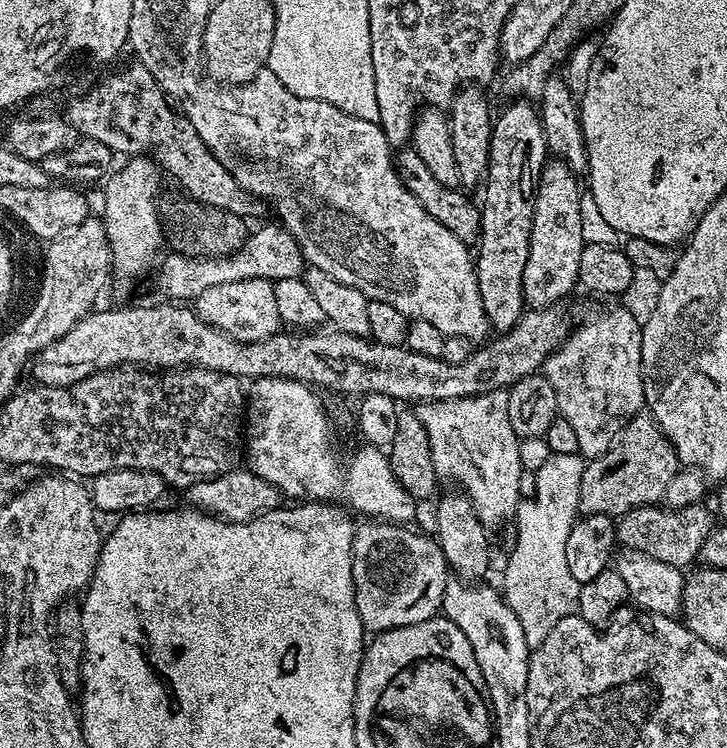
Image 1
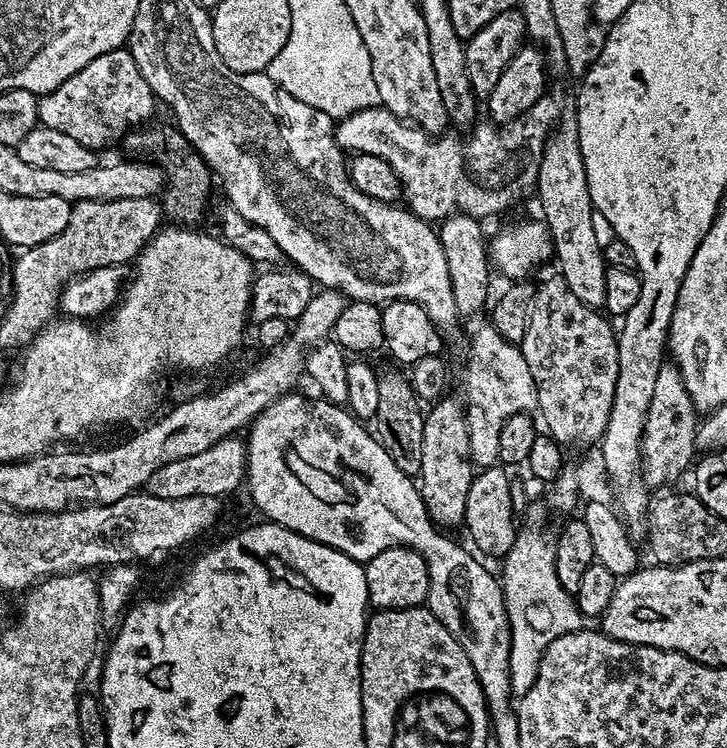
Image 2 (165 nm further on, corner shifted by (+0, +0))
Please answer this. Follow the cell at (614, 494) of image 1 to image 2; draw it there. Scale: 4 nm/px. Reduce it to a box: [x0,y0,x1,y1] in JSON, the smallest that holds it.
[640,362,698,485]

